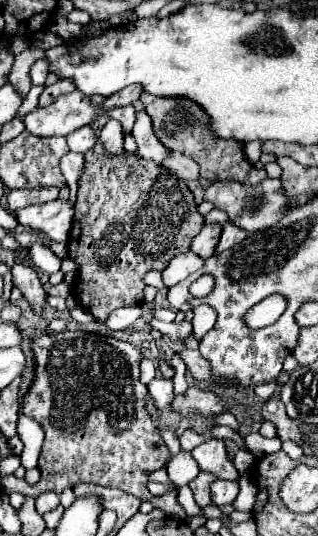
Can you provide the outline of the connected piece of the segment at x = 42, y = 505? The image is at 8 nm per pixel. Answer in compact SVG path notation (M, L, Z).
M46 492L46 494L40 494L36 498L36 512L38 514L46 514L50 510L54 510L58 506L59 496L56 496L54 492Z

